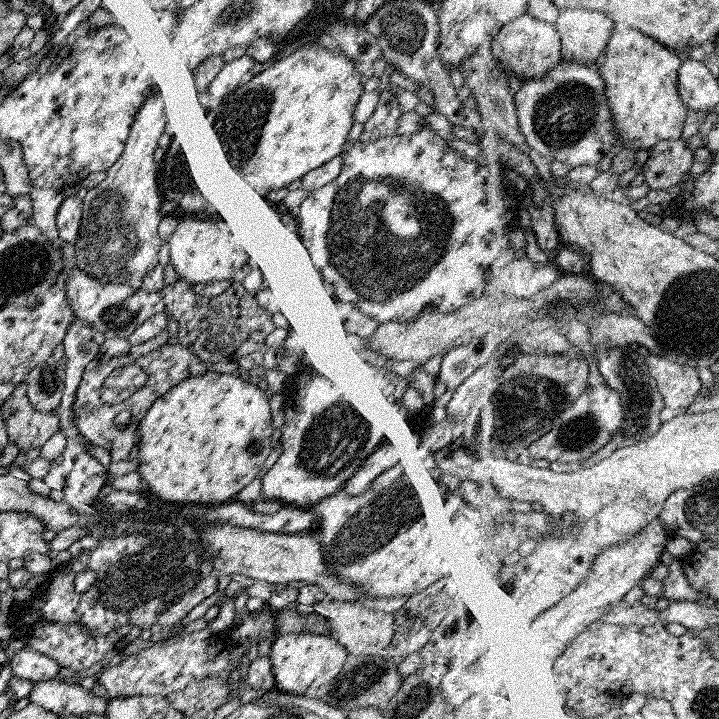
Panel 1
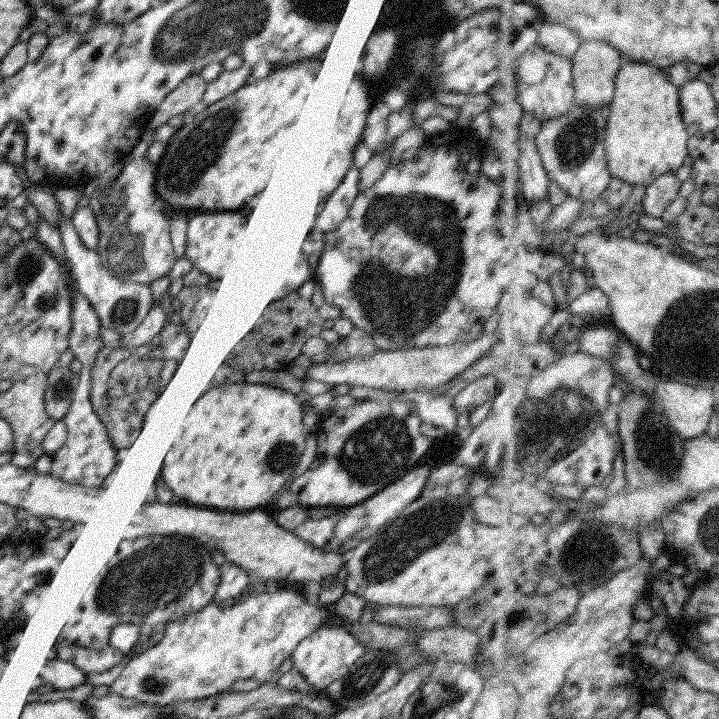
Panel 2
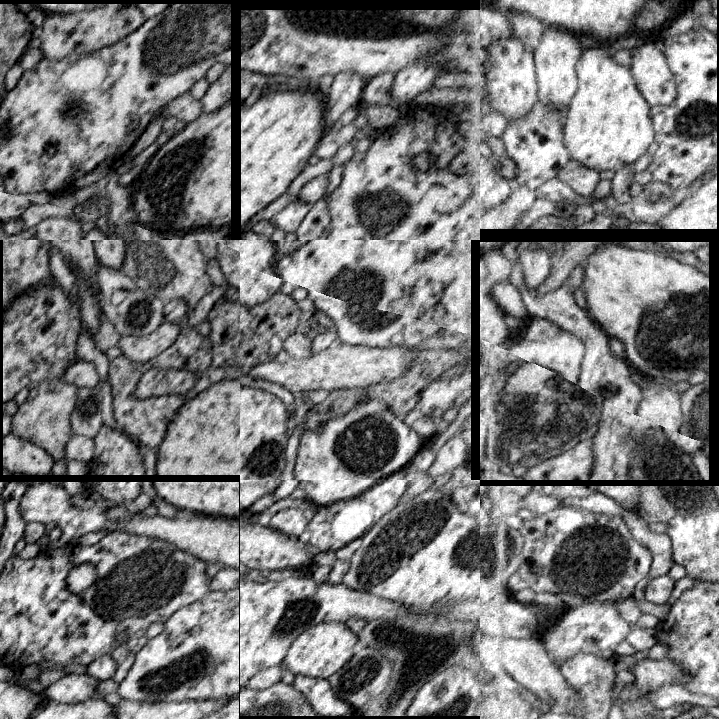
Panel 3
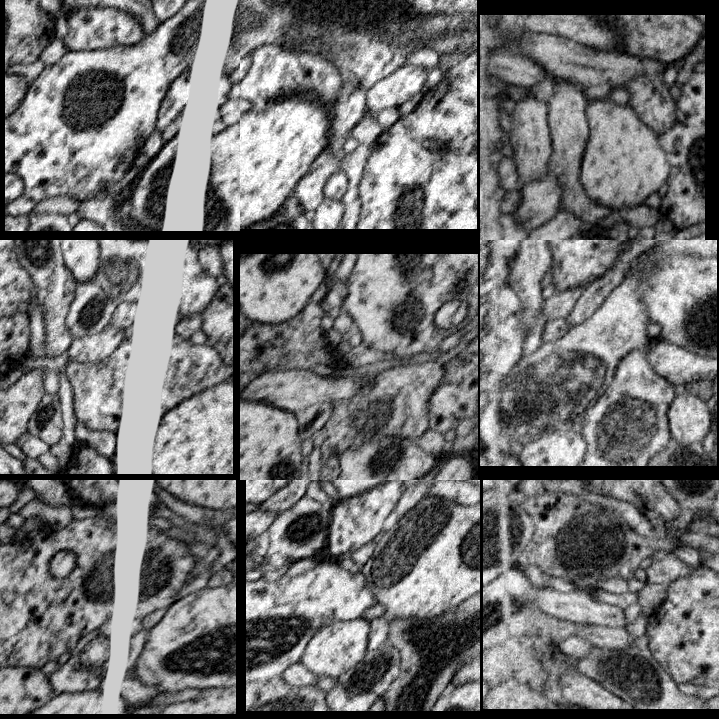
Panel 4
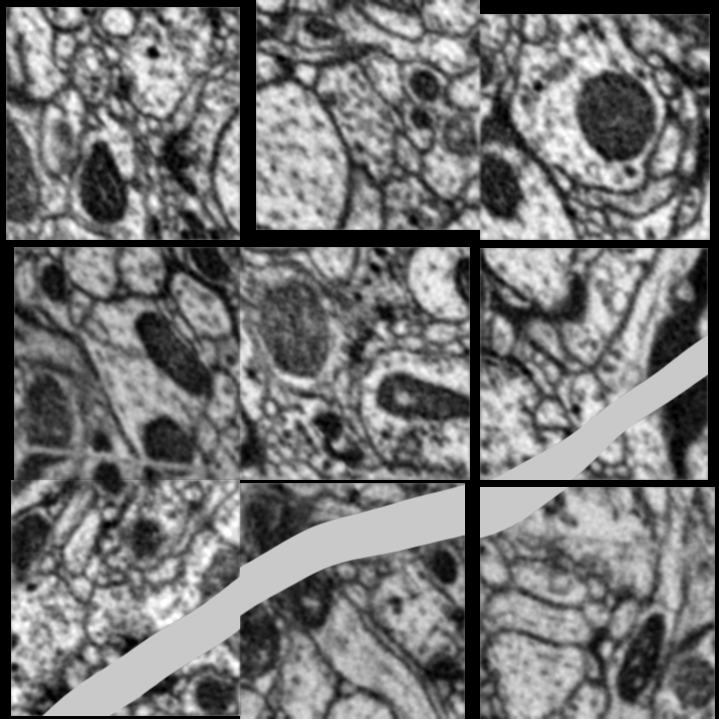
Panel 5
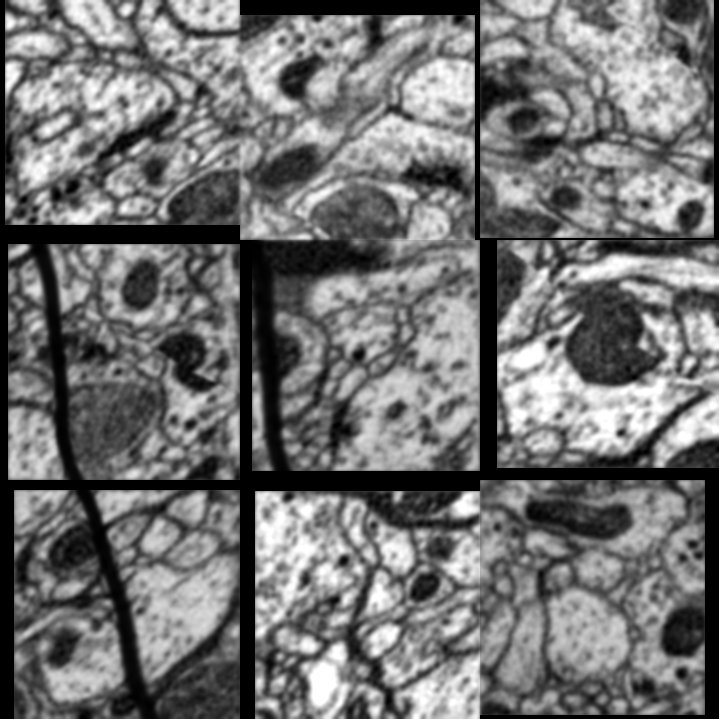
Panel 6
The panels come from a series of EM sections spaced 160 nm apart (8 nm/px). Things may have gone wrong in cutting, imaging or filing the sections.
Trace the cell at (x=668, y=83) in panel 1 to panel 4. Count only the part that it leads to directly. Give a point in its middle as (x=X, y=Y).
(x=626, y=161)

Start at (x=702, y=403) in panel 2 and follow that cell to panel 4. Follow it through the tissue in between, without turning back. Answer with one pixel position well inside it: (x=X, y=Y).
(x=691, y=419)

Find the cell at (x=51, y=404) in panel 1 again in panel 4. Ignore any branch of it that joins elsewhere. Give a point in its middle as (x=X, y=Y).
(x=46, y=422)

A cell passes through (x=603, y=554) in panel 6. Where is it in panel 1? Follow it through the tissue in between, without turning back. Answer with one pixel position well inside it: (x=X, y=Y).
(x=701, y=92)

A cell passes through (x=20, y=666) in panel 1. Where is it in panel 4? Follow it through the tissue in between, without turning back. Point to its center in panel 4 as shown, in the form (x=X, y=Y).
(x=70, y=678)

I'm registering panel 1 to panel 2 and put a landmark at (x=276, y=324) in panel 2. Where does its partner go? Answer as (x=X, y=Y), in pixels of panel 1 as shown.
(x=227, y=318)

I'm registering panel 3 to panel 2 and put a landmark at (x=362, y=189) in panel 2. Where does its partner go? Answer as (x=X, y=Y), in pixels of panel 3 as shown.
(x=327, y=182)

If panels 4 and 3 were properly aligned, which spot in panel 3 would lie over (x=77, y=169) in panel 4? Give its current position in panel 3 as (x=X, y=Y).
(x=59, y=178)

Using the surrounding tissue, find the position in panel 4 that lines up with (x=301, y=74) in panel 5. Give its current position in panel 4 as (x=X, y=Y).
(x=99, y=441)

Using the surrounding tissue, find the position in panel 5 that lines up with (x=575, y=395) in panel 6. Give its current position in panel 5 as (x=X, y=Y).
(x=570, y=69)

